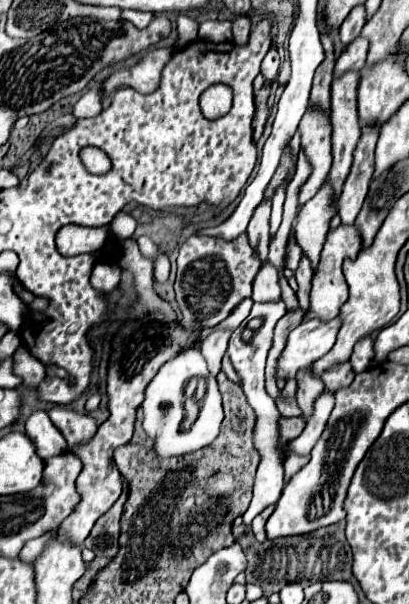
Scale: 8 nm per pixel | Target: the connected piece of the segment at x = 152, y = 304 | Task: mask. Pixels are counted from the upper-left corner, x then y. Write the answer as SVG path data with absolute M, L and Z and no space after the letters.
M133 238L125 240L121 244L121 250L123 252L119 258L119 266L133 272L135 288L139 292L139 302L133 306L129 320L121 326L121 332L113 340L113 354L107 372L107 394L109 394L111 416L99 426L97 434L89 442L81 442L73 446L73 452L83 460L83 470L77 478L77 490L81 494L81 502L77 504L73 514L67 516L65 522L59 526L59 536L75 544L83 544L97 518L103 516L123 492L123 480L113 462L113 452L131 440L133 426L135 426L135 412L143 402L147 384L159 372L159 366L163 366L167 360L177 356L179 350L187 348L197 336L197 332L189 336L175 320L175 312L171 310L171 306L155 294L151 258L139 252Z

